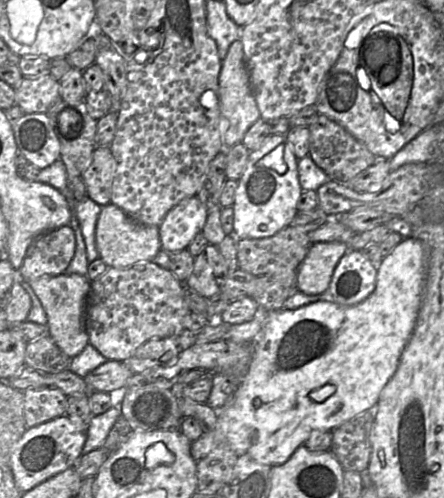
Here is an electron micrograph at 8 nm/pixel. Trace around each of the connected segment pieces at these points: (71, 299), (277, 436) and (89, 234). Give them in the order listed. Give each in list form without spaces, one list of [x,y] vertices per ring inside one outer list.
[[[66,273],[58,276],[41,276],[28,284],[39,299],[47,316],[48,335],[70,358],[80,354],[88,345],[89,337],[85,326],[86,299],[90,290],[87,276]]]
[[[415,237],[403,238],[402,241],[383,258],[377,269],[376,286],[374,291],[363,301],[351,306],[335,302],[314,302],[295,309],[281,309],[267,314],[262,328],[253,341],[253,355],[249,368],[239,386],[226,405],[217,413],[214,429],[205,432],[191,444],[191,455],[196,461],[207,456],[218,445],[227,445],[238,456],[247,455],[254,461],[268,466],[284,464],[296,449],[303,445],[314,430],[333,430],[344,422],[356,417],[371,407],[377,407],[380,395],[395,374],[402,353],[414,331],[418,317],[423,288],[426,280],[427,247]]]
[[[87,196],[81,201],[75,201],[74,206],[75,215],[85,242],[87,261],[92,263],[99,258],[95,245],[95,233],[100,209]]]

